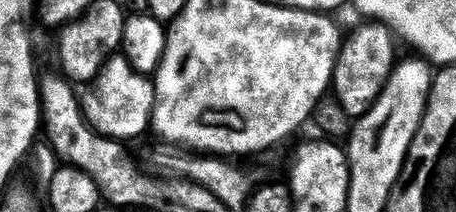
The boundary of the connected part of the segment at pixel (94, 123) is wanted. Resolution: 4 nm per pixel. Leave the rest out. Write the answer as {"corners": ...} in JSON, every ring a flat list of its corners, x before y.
{"corners":[[117,55,106,61,96,78,88,82,86,89,89,90,85,94,82,92,79,97,81,112,84,113,89,128,98,135,125,143,128,137,137,137,144,129,150,128,153,120,153,81,146,74,134,72,124,56]]}

